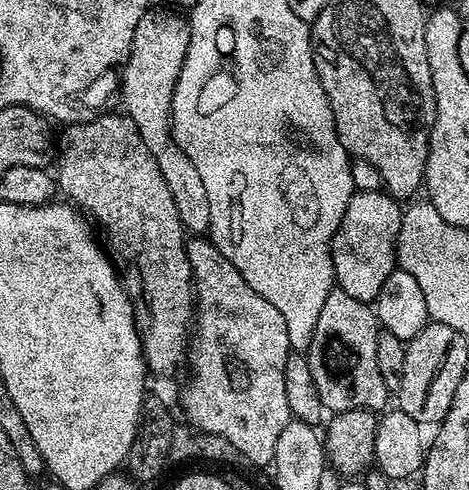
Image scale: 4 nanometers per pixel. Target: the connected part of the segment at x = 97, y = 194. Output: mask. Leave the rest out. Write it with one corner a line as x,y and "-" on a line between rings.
102,113
100,115
97,115
94,117
91,121
87,121
86,123
71,123
68,124
64,128
65,131
62,133
60,132
59,135
59,146
56,148
55,151
55,168
57,167
57,171
55,170
55,183
56,186
59,188
60,194
61,191
66,200
68,202
72,203
74,207
80,209
98,228
99,226
102,227
103,230
105,230
105,239
103,235
103,243
104,246
107,248
108,254
111,256
120,276
121,276
121,284
125,286
125,292
128,293
129,298
133,301
133,315
137,319
137,329
141,332
141,348
143,349
143,353
145,354
145,366
148,368
150,372
153,371
157,375
169,375
172,373
173,370
176,369
177,366
184,364
187,359
187,340
190,338
191,335
191,328
194,326
195,323
195,292
193,289
193,274
191,273
191,261
187,261
187,253
185,252
186,246
187,246
187,232
184,227
181,226
181,221
179,217
179,211
175,207
175,201
172,199
171,190
167,187
167,181
163,179
163,174
159,171
159,167
156,165
156,161
154,157
151,155
150,150
147,149
147,146
143,143
143,138
139,135
139,129
136,128
135,122
128,118
128,116
124,113
118,113
118,115
108,115
108,113

